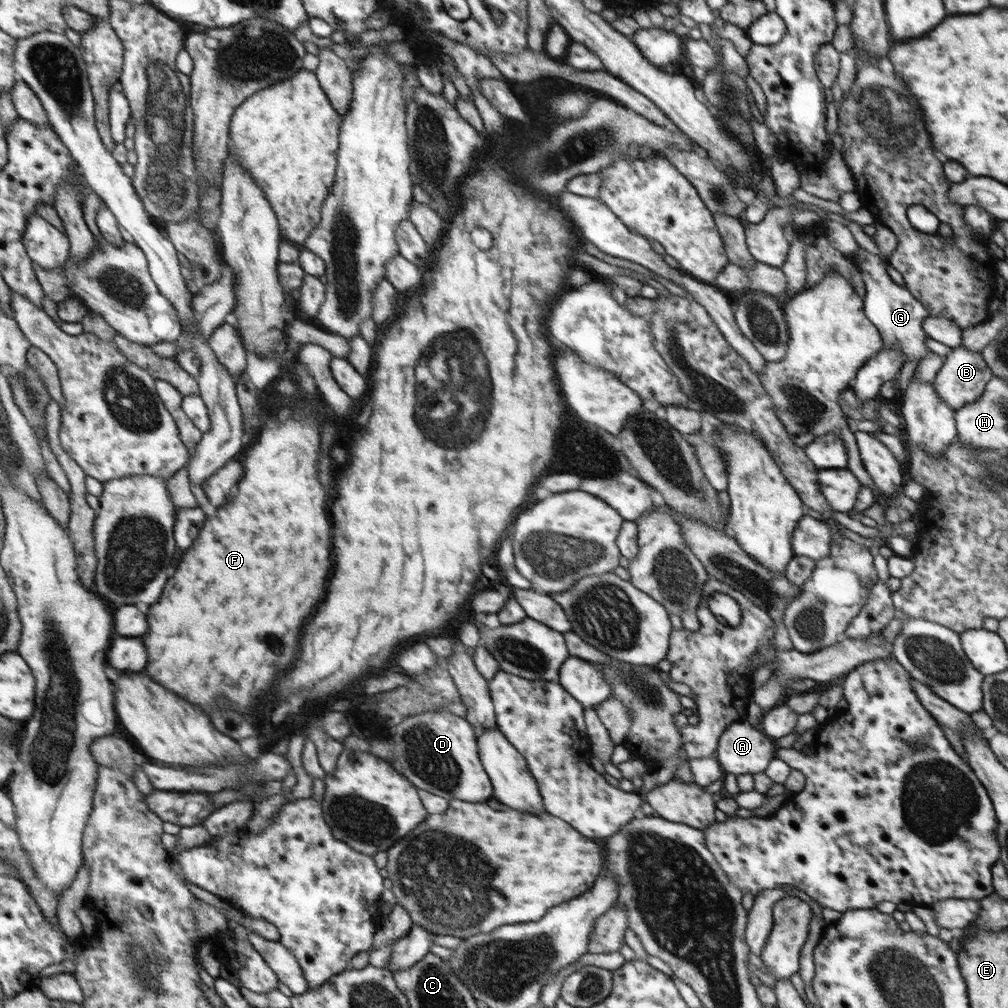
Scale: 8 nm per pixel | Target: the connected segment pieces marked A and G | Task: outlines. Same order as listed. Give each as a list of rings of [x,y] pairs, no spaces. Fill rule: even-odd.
[[[747,721],[734,723],[722,734],[714,755],[725,773],[756,775],[768,769],[774,744]]]
[[[858,247],[858,251],[853,255],[857,265],[861,266],[862,277],[865,280],[866,316],[877,325],[881,336],[884,338],[885,345],[900,349],[906,355],[906,362],[916,360],[919,364],[920,360],[924,359],[930,351],[925,343],[928,334],[922,328],[922,321],[930,314],[926,312],[926,308],[922,306],[920,300],[914,299],[914,296],[905,288],[905,285],[899,285],[890,278],[888,272],[886,272],[888,262],[862,247]]]

